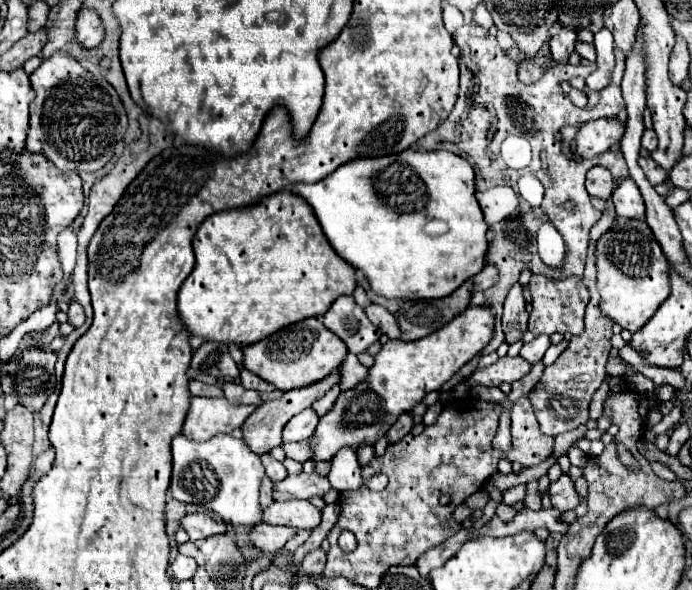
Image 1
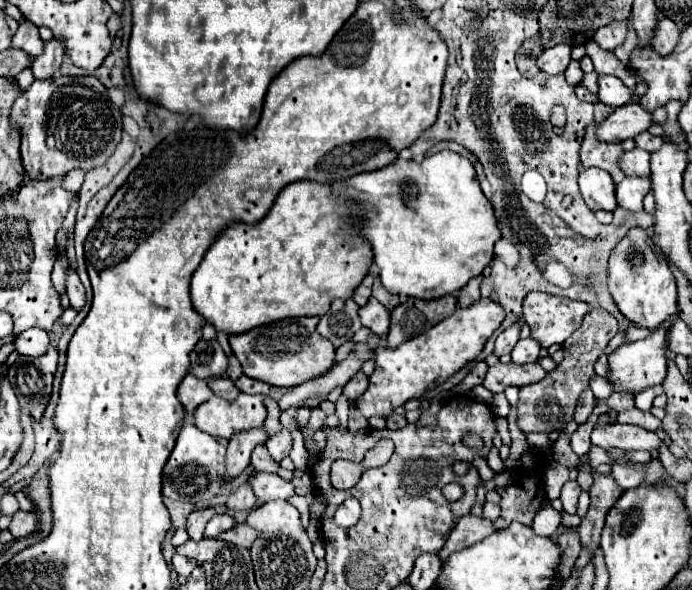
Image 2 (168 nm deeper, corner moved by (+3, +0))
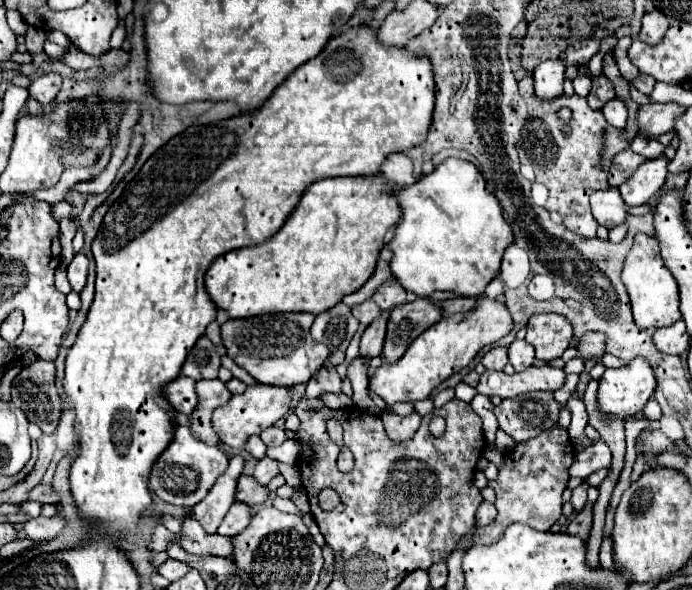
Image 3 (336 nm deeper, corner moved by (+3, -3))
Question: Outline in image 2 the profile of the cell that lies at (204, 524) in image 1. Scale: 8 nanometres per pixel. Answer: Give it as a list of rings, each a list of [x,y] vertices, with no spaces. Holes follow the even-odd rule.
[[[224,513],[224,515],[214,515],[214,517],[208,521],[204,535],[216,537],[220,531],[228,531],[228,529],[232,529],[234,525],[236,525],[234,517],[230,517],[230,515],[226,515],[226,513]]]

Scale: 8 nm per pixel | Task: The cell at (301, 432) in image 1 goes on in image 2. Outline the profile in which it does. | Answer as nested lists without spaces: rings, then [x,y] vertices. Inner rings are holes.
[[[282,429],[282,433],[270,437],[270,439],[266,441],[266,449],[268,449],[270,457],[272,457],[276,463],[280,463],[284,457],[288,457],[288,453],[290,453],[290,449],[292,449],[292,437],[290,437],[288,429]]]

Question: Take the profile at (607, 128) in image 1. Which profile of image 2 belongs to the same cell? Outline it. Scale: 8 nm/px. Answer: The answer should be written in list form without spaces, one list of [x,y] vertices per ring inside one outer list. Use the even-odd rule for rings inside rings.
[[[630,103],[618,107],[598,125],[598,139],[606,143],[620,143],[626,139],[634,139],[636,135],[648,131],[652,125],[652,113],[642,109],[640,103]]]

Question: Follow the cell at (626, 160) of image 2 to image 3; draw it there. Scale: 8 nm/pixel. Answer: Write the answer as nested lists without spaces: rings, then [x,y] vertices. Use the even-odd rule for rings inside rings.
[[[624,150],[616,154],[610,166],[610,178],[608,178],[610,186],[620,186],[622,182],[626,182],[642,162],[646,162],[646,158],[640,154],[634,154],[632,150]]]

